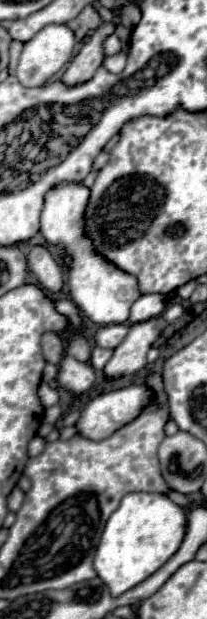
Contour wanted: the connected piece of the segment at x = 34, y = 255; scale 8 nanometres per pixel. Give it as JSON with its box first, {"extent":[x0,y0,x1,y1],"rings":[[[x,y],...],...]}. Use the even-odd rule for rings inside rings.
{"extent":[29,247,65,293],"rings":[[[33,247],[29,253],[29,269],[39,281],[43,289],[49,293],[59,293],[65,283],[65,275],[61,265],[55,261],[55,257],[45,247]]]}

